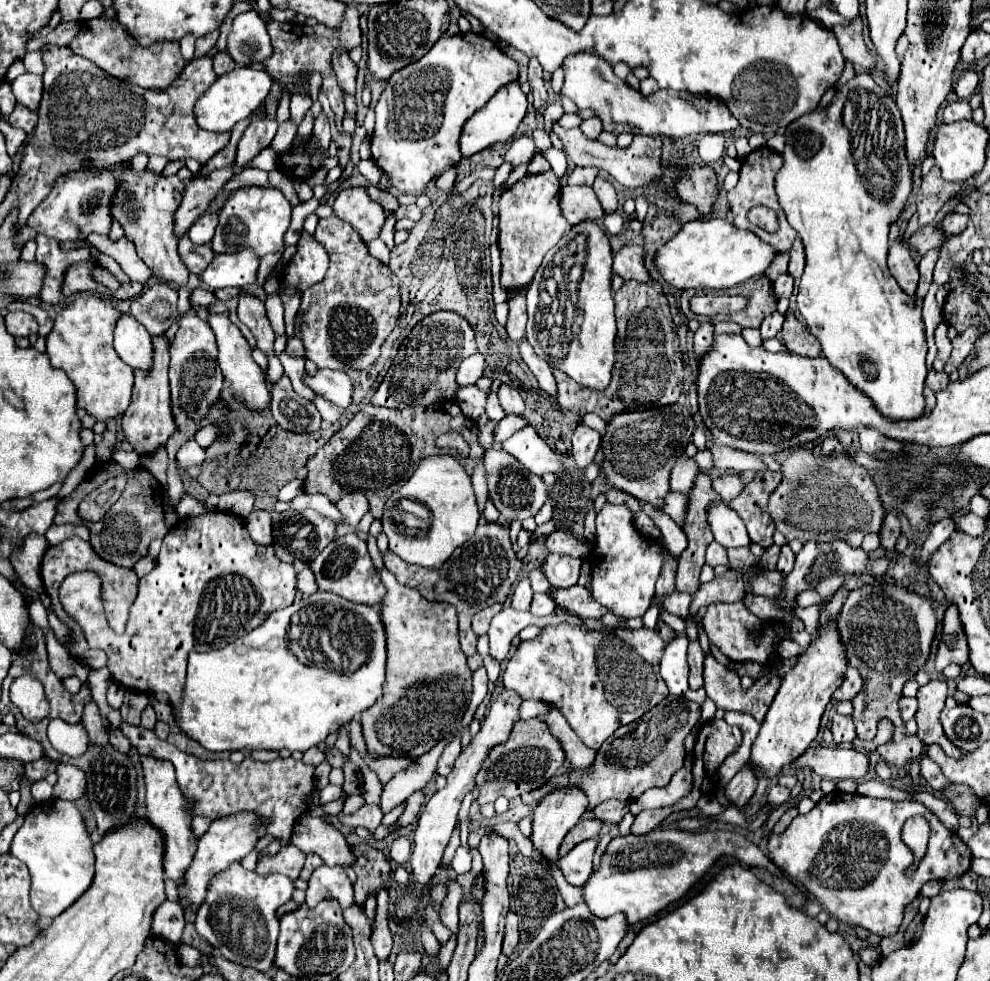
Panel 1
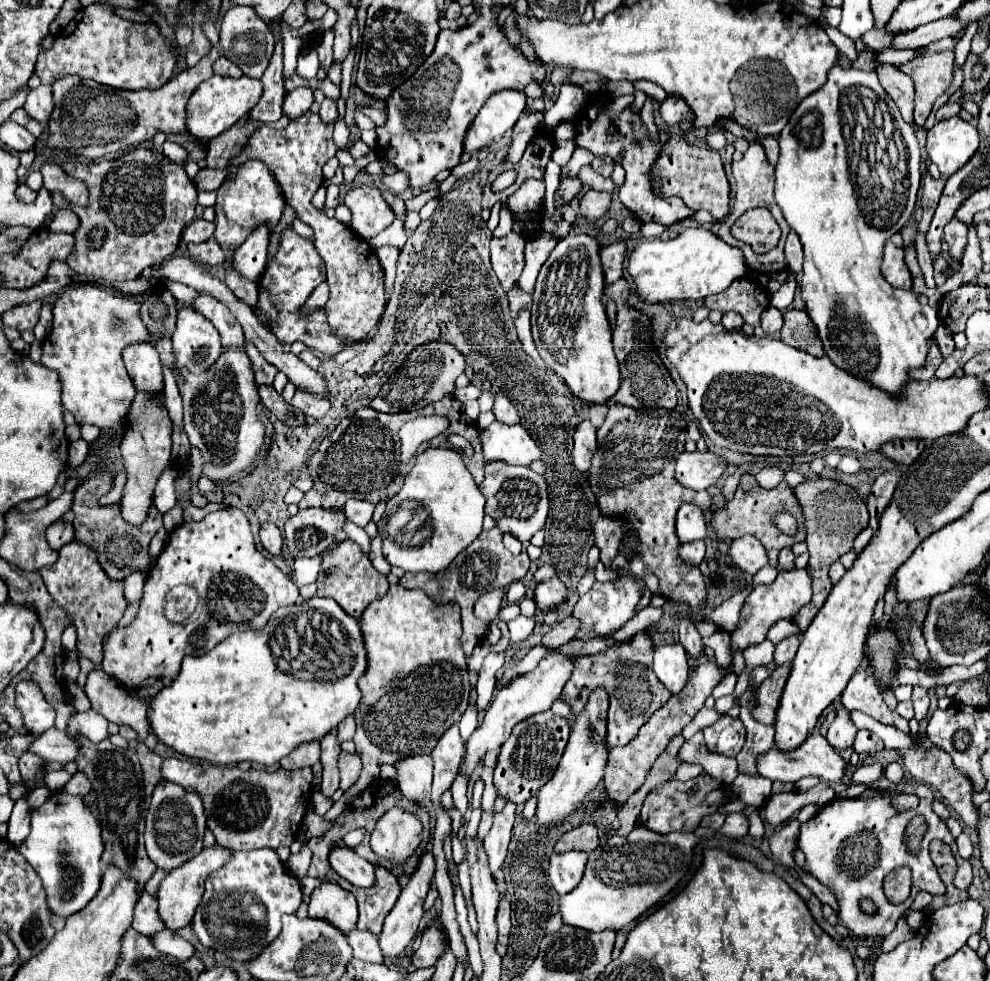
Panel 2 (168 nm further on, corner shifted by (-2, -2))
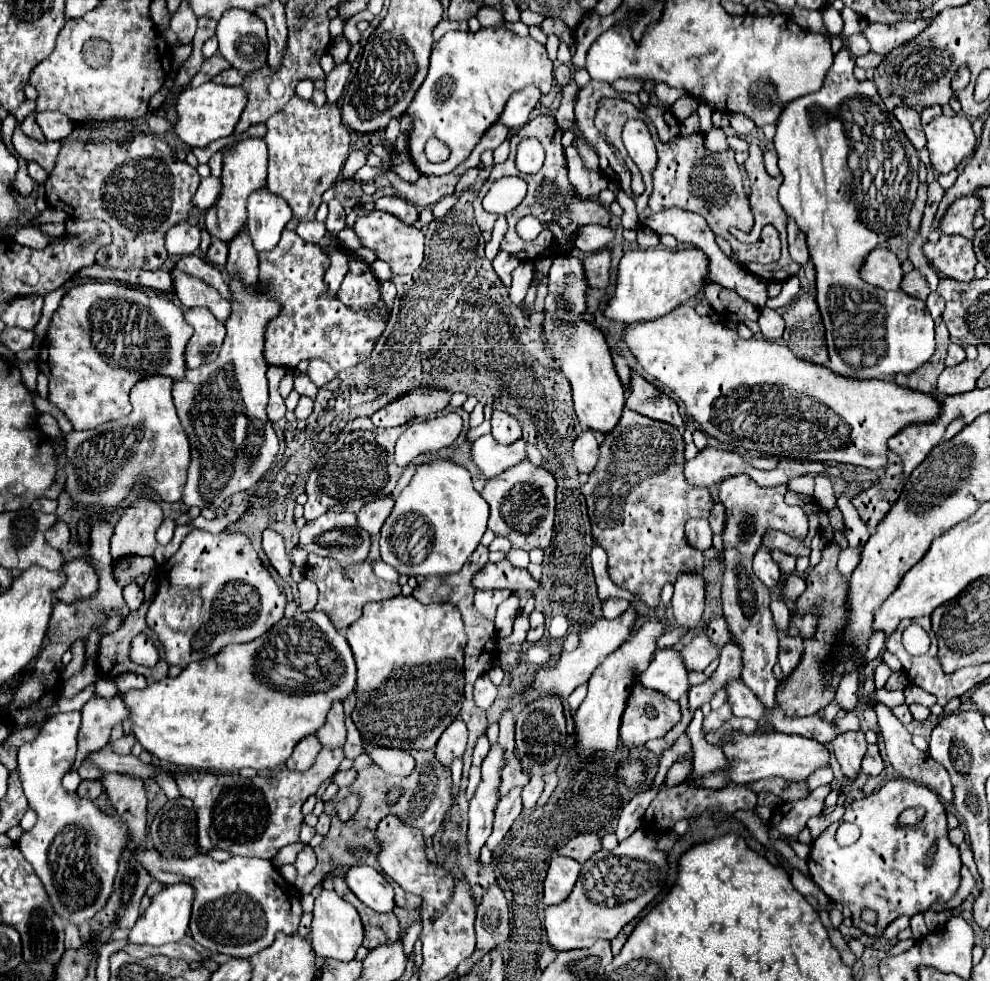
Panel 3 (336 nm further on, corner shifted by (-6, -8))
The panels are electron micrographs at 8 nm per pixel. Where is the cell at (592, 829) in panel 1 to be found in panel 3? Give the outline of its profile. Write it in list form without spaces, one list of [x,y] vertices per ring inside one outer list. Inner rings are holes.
[[[584,833],[584,835],[578,835],[576,839],[568,841],[558,853],[564,855],[564,857],[570,857],[578,863],[584,863],[586,859],[590,859],[590,855],[594,855],[596,851],[600,851],[600,837],[594,835],[594,833]]]

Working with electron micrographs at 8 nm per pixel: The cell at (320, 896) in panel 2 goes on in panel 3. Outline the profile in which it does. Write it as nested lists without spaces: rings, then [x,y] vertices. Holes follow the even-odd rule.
[[[322,891],[314,905],[314,921],[312,921],[312,949],[318,957],[352,961],[356,957],[358,947],[364,939],[364,928],[356,909],[338,897],[334,891]]]

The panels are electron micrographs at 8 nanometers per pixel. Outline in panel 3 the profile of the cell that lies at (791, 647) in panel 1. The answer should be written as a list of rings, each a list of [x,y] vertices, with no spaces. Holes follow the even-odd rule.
[[[780,637],[780,653],[778,653],[778,665],[782,667],[784,675],[790,675],[792,669],[800,663],[800,657],[804,653],[804,643],[798,637]]]

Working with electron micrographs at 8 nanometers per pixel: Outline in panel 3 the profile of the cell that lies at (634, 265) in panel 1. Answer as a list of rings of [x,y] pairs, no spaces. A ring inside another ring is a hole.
[[[598,251],[582,259],[588,287],[606,289],[608,285],[608,269],[610,269],[610,251]]]

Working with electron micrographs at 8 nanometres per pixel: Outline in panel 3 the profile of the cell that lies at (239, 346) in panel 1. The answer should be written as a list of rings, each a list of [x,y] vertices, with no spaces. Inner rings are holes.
[[[176,267],[170,271],[170,275],[174,283],[174,295],[184,307],[208,307],[220,323],[228,319],[230,303],[216,289],[212,289],[212,285],[200,281],[198,277],[188,277],[188,273]]]

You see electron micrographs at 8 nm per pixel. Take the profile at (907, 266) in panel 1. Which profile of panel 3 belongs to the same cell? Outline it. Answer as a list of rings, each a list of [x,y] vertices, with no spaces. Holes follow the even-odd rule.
[[[876,247],[866,259],[860,269],[862,281],[880,289],[900,289],[900,281],[904,277],[900,261],[896,255],[884,247]]]

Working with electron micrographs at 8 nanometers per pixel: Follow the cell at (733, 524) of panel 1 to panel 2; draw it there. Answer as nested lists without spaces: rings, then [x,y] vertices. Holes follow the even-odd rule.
[[[754,537],[732,539],[728,543],[728,555],[732,557],[734,563],[738,563],[750,575],[754,575],[760,567],[764,567],[768,563],[762,543],[758,543]]]

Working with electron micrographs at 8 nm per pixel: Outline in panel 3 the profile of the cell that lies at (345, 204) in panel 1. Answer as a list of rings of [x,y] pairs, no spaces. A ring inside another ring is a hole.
[[[374,211],[370,215],[360,215],[354,233],[358,235],[362,247],[368,247],[376,253],[378,259],[386,261],[394,275],[408,275],[416,271],[424,257],[424,235],[418,225],[406,225],[398,217],[382,211]]]

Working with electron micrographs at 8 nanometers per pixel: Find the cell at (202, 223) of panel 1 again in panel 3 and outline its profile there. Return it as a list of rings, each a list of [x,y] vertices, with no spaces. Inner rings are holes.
[[[182,221],[166,233],[166,251],[170,255],[190,255],[200,247],[200,229]]]

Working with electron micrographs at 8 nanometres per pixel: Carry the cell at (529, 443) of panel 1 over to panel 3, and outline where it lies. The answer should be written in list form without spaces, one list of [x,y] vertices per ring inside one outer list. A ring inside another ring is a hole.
[[[482,435],[472,443],[470,453],[472,461],[484,473],[484,477],[492,479],[526,457],[526,441],[518,439],[516,443],[504,447],[492,435]]]

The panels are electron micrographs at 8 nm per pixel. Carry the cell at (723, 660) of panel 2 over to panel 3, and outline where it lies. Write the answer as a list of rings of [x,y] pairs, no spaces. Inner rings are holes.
[[[708,635],[694,637],[690,643],[678,647],[678,653],[686,665],[686,671],[696,671],[696,673],[704,671],[720,655],[720,651],[712,645]]]

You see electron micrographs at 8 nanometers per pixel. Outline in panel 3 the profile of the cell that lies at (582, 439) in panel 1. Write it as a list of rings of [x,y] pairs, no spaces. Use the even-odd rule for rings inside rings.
[[[584,431],[572,445],[572,455],[580,473],[592,473],[598,461],[598,443],[592,431]]]

